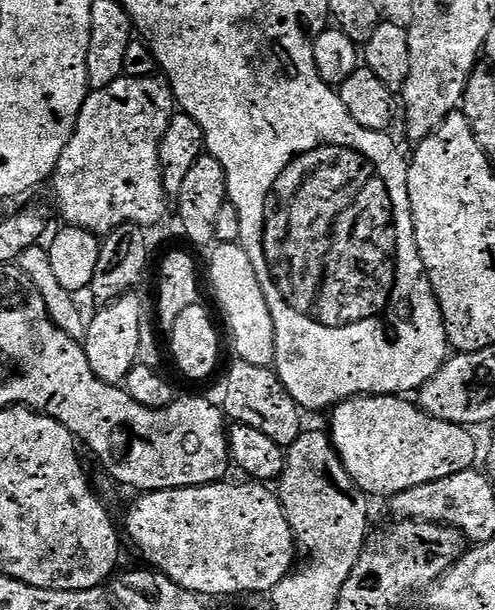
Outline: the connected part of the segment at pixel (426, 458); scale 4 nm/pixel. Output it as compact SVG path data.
M401 394L392 396L352 396L349 400L332 409L333 421L327 427L328 435L333 442L333 449L339 454L347 474L357 483L365 495L370 498L384 496L390 498L401 491L412 487L423 486L424 483L435 482L437 479L448 478L451 474L468 472L478 463L477 440L468 427L449 424L429 415L424 408L413 404L412 399Z

